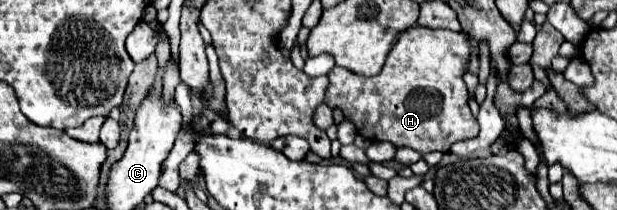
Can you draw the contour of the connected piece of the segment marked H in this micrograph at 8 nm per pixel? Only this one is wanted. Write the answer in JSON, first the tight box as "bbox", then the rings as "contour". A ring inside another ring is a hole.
{"bbox":[324,25,480,155],"contour":[[[414,25],[406,29],[376,77],[364,77],[344,67],[328,73],[330,85],[324,103],[342,109],[344,117],[356,125],[358,135],[368,141],[388,141],[396,147],[412,147],[426,155],[430,151],[448,153],[452,143],[472,139],[480,127],[468,107],[468,91],[462,73],[468,71],[470,45],[466,35],[448,29]]]}

